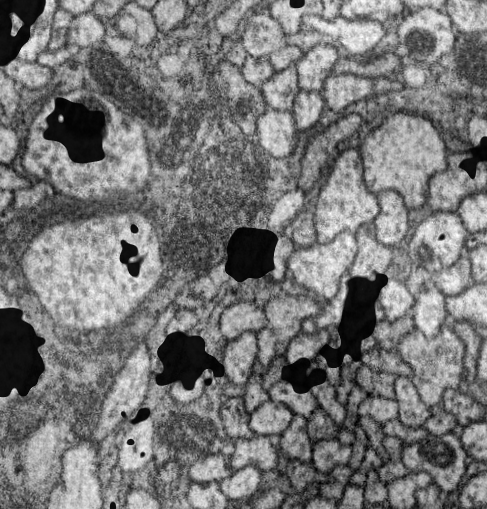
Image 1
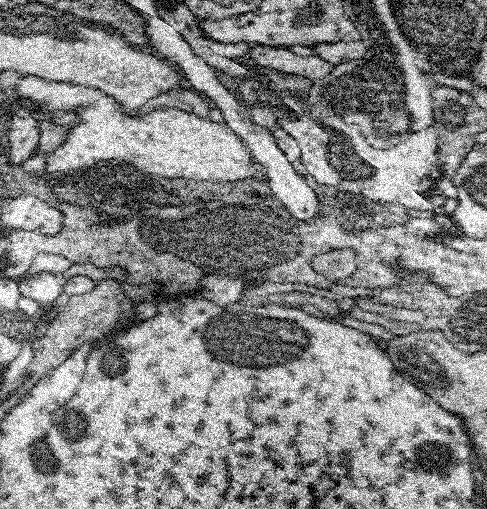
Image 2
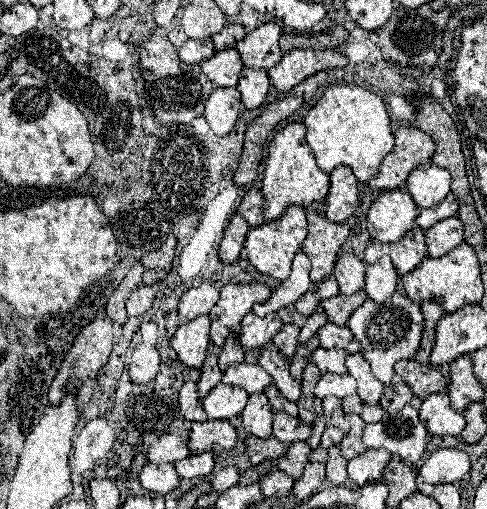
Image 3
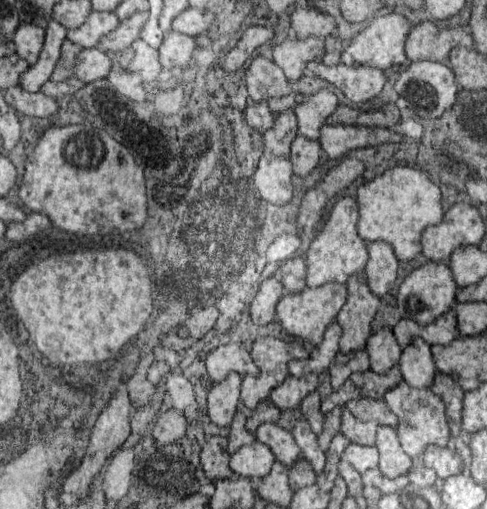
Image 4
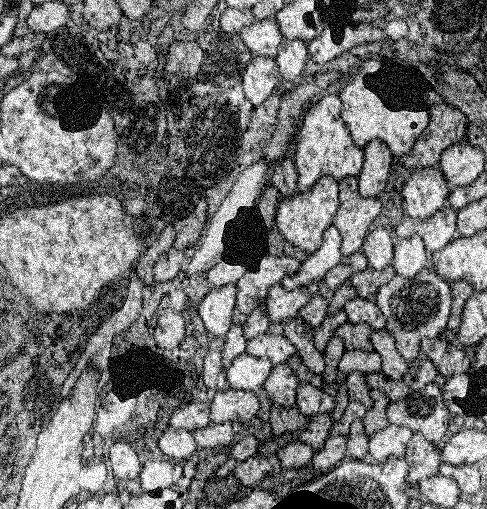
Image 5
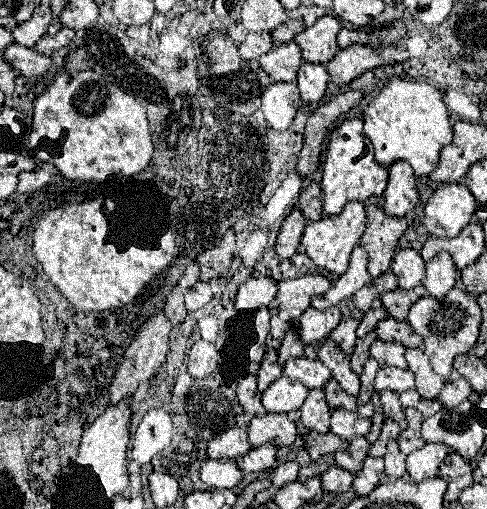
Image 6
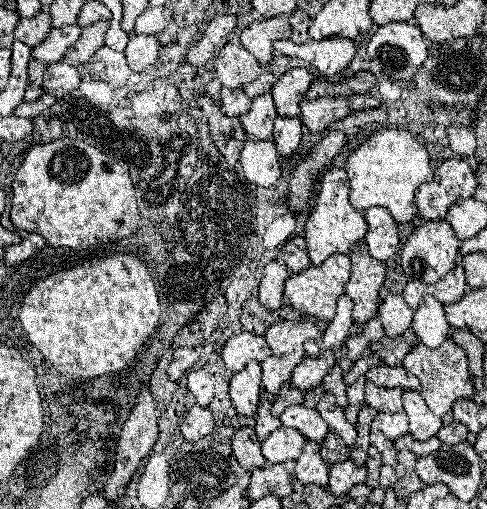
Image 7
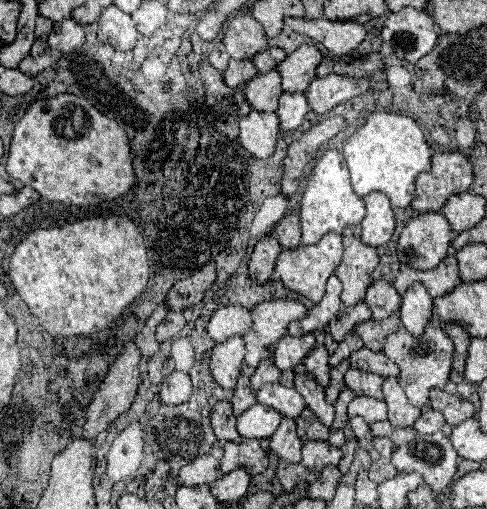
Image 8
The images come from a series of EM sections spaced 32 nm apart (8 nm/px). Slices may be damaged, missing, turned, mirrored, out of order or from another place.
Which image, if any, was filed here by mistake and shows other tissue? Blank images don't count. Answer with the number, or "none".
2

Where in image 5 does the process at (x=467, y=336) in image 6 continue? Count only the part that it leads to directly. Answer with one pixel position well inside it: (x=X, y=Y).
(x=417, y=309)

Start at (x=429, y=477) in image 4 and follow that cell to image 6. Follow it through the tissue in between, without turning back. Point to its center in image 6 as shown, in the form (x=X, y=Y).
(x=456, y=391)

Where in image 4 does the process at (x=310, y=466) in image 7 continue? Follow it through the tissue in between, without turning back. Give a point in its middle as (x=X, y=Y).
(x=275, y=490)

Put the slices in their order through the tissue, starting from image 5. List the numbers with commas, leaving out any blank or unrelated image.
5, 3, 6, 8, 1, 7, 4

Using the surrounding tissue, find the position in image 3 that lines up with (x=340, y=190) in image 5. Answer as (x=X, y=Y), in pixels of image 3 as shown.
(x=306, y=215)

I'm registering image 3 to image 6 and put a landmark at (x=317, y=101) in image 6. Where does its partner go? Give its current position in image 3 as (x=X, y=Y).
(x=260, y=108)

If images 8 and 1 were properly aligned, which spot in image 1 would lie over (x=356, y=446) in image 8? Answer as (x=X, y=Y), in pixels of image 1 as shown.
(x=366, y=444)

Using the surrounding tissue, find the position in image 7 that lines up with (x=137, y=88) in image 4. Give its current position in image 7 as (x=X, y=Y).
(x=113, y=96)

